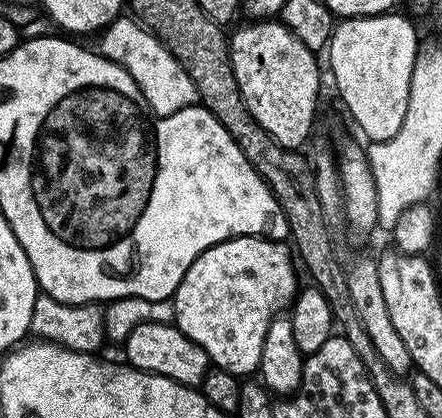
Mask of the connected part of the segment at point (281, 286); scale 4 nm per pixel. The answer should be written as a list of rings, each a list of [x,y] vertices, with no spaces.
[[[241,235],[238,239],[217,243],[204,251],[179,281],[177,292],[172,297],[175,325],[209,355],[212,366],[222,367],[238,377],[252,376],[260,368],[263,337],[267,337],[271,321],[278,318],[298,295],[297,271],[299,275],[295,255],[288,242]]]

